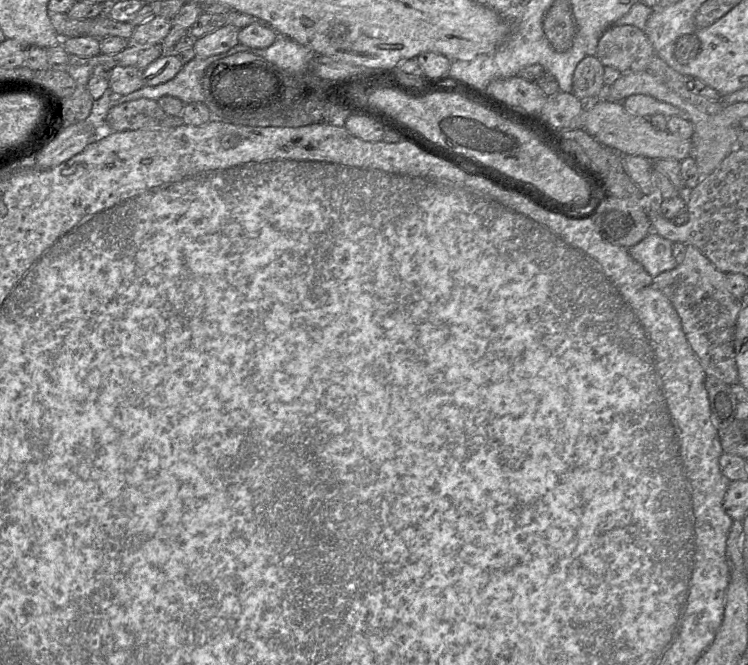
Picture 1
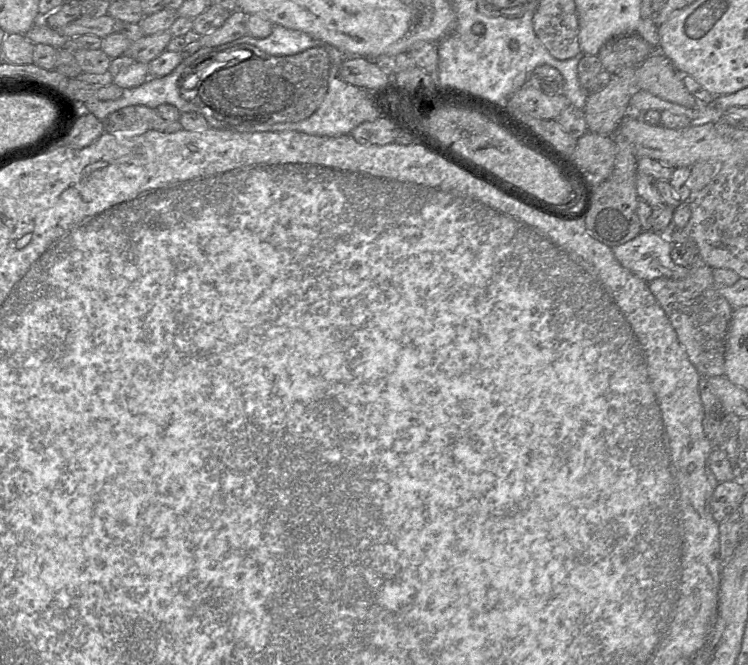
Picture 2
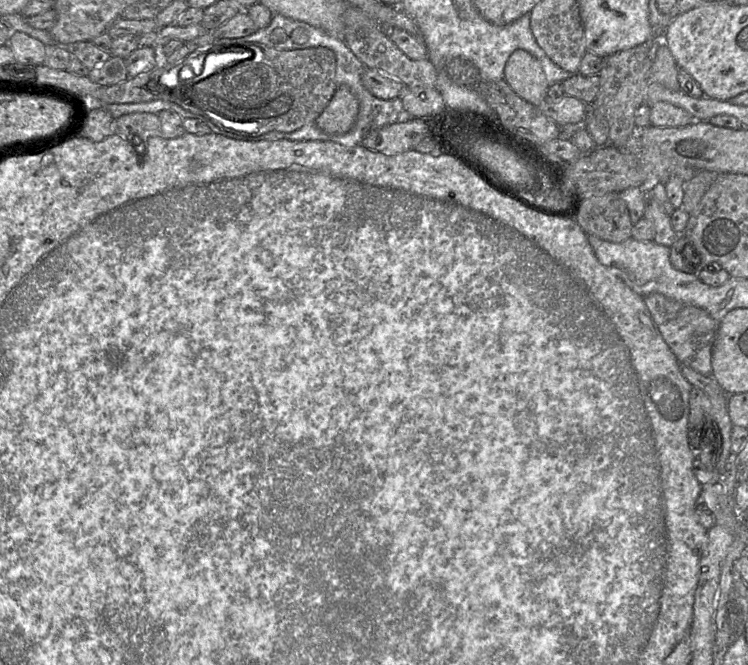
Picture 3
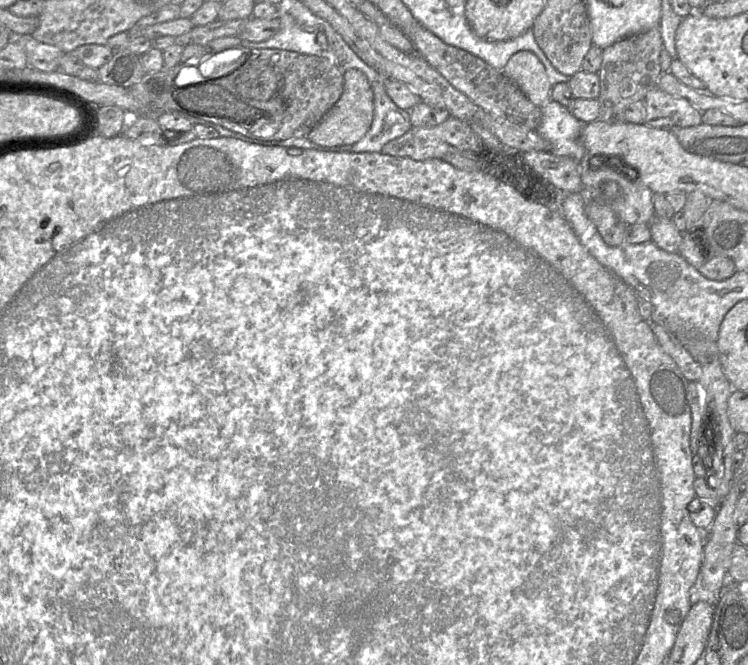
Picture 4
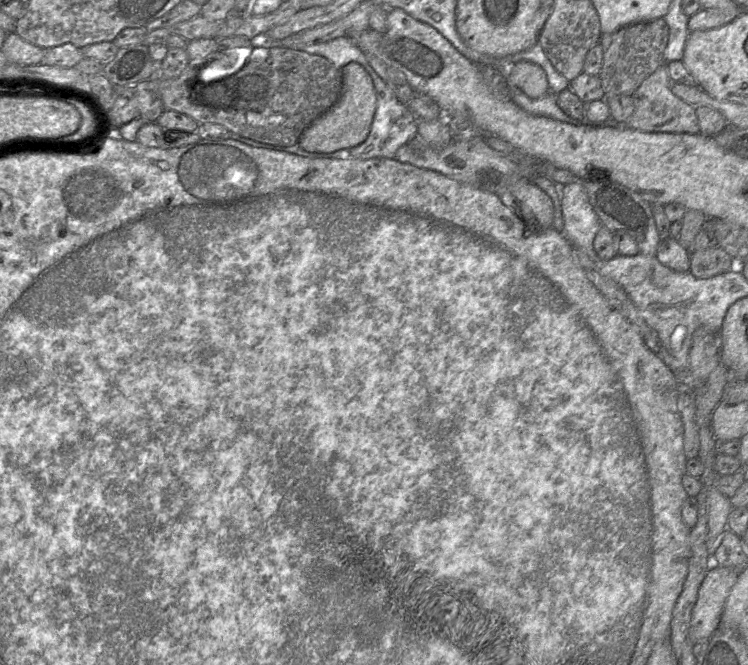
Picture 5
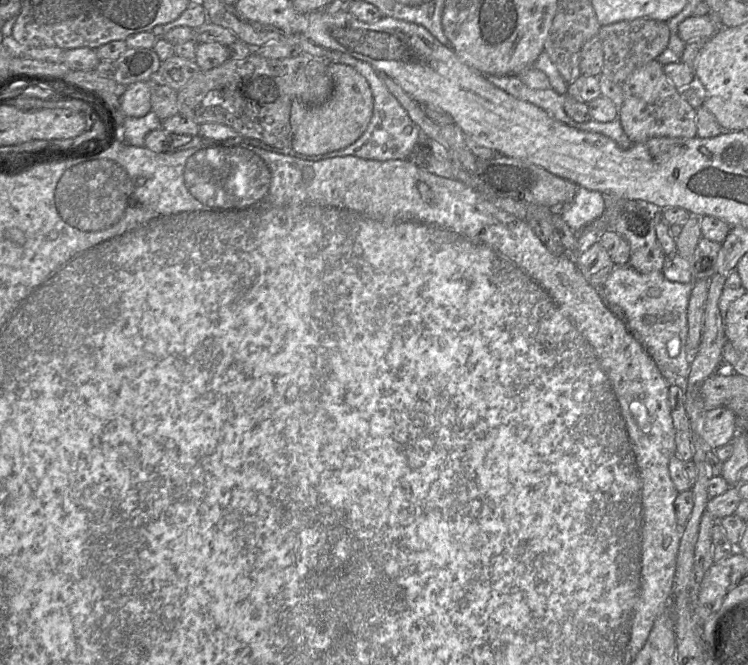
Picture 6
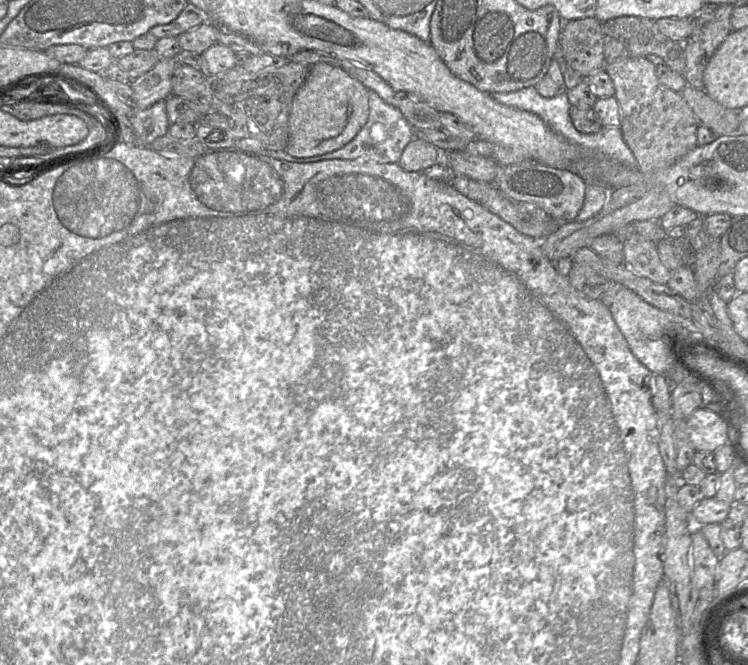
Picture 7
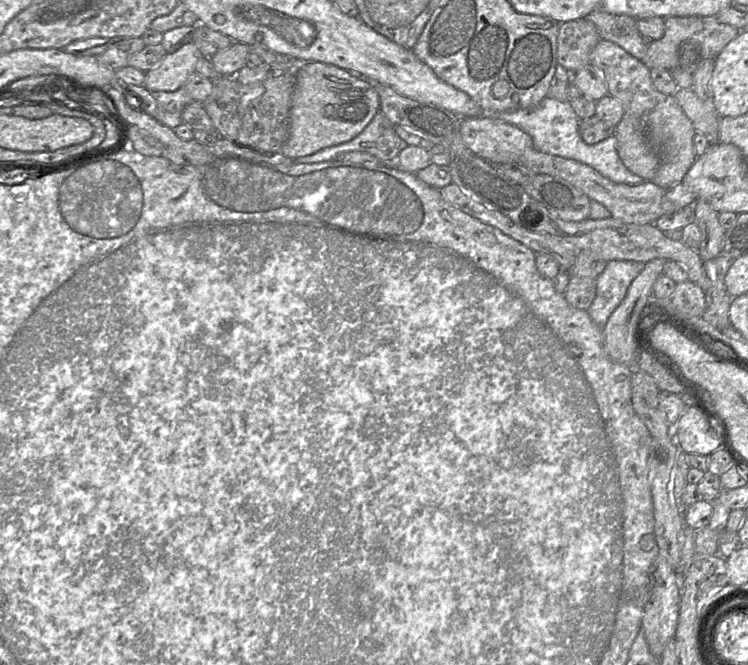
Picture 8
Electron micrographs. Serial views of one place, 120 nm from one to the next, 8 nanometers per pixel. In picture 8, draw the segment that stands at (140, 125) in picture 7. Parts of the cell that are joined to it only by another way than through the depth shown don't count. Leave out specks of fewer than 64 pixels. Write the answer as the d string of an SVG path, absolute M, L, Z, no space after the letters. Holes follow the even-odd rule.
M184 88L173 92L153 92L153 97L158 103L157 117L153 118L171 129L175 129L183 123L182 110L193 102Z

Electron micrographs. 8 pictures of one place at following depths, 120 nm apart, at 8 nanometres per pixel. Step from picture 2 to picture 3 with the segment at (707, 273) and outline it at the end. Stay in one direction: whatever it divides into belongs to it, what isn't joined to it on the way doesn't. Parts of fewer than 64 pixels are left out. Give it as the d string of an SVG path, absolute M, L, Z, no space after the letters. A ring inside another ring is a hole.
M660 293L647 295L645 302L659 332L680 364L703 375L712 375L713 346L720 322L700 306L671 299Z

